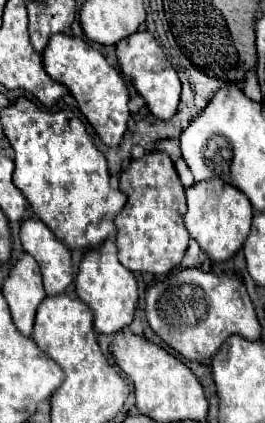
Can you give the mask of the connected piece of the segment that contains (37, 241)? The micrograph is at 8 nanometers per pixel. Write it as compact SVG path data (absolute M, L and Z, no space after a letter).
M36 218L22 222L20 240L24 250L32 254L40 266L46 294L62 294L72 282L70 250L52 234L52 230L42 220Z

